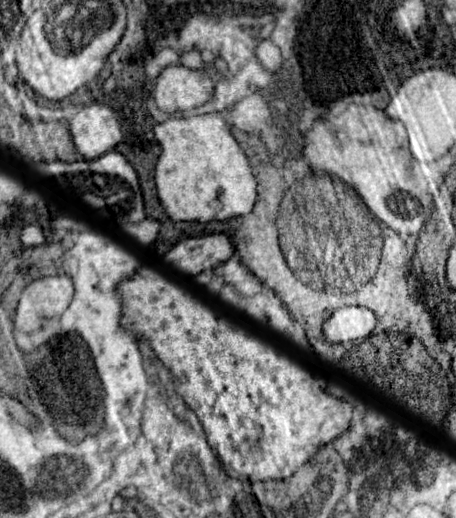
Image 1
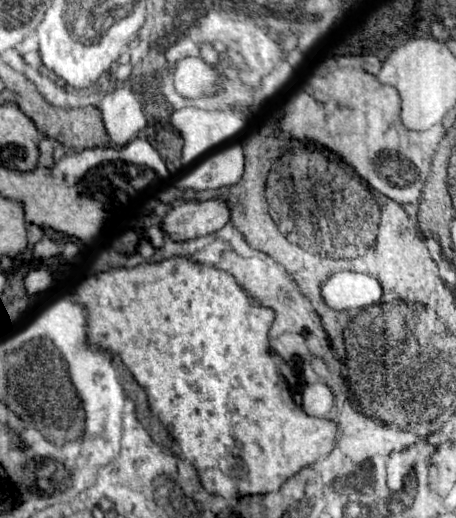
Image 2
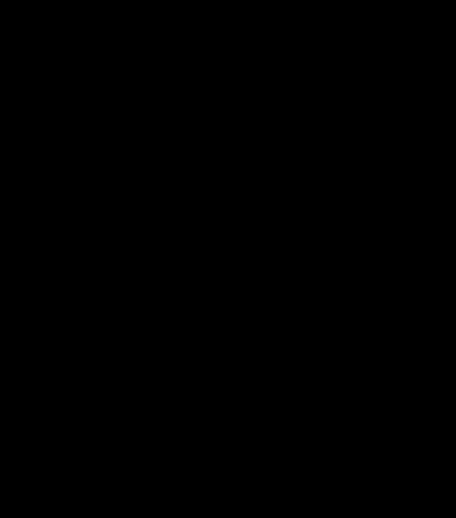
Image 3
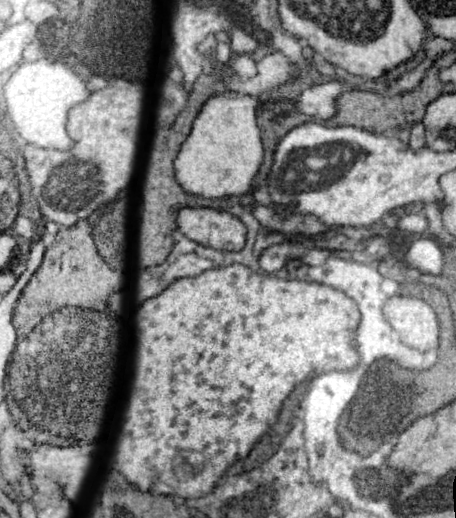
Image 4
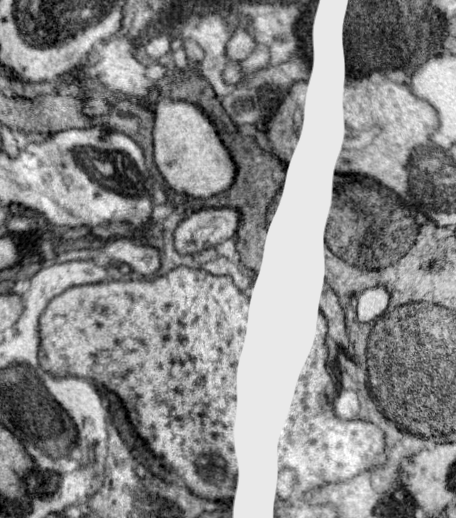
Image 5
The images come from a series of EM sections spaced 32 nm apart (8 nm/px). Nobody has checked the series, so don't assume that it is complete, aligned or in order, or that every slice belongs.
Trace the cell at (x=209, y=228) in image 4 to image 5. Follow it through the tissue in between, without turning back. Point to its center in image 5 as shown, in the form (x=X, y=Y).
(x=206, y=229)

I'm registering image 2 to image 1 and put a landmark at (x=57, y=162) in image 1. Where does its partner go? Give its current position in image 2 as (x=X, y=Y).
(x=94, y=150)

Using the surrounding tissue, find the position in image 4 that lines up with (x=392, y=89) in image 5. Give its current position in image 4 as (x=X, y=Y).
(x=107, y=94)

